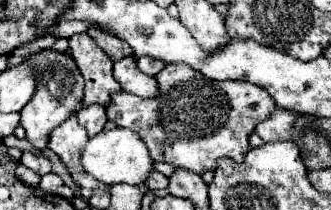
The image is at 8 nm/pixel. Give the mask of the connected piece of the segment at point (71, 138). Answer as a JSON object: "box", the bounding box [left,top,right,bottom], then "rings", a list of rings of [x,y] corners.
{"box":[48,113,110,189],"rings":[[[72,113],[62,125],[58,125],[50,133],[48,149],[52,149],[60,157],[60,161],[66,165],[66,169],[70,171],[70,175],[78,187],[82,187],[82,189],[96,189],[96,187],[110,189],[106,185],[98,185],[98,181],[94,177],[86,175],[86,171],[82,171],[80,151],[82,151],[86,139],[88,139],[86,129],[78,123],[76,113]]]}

